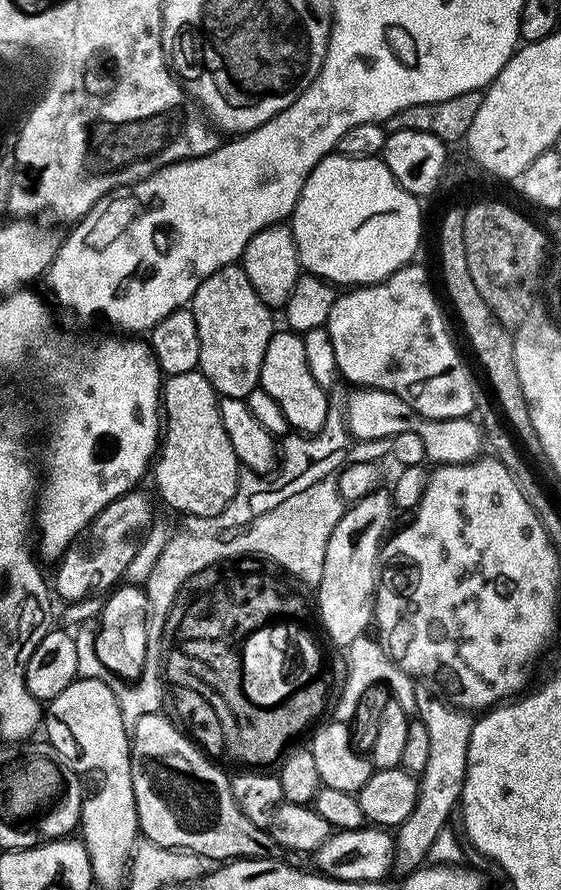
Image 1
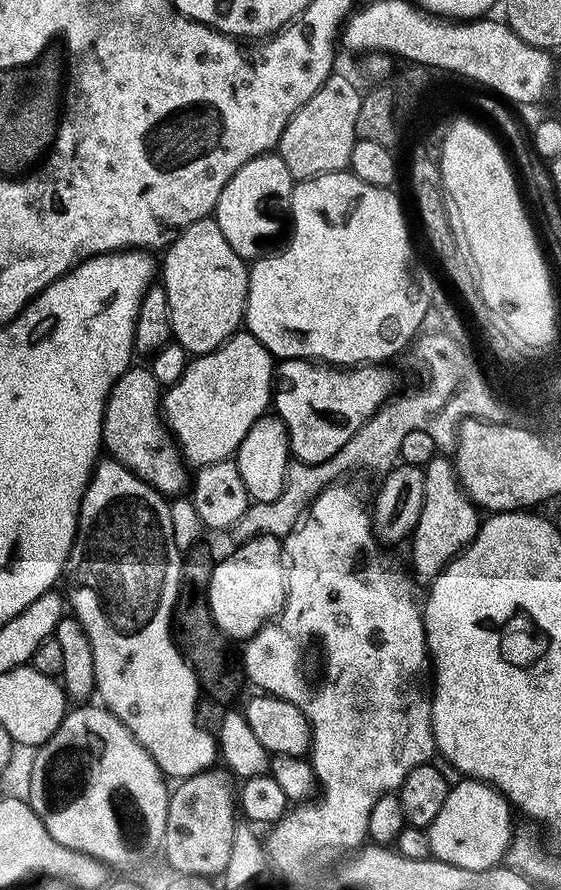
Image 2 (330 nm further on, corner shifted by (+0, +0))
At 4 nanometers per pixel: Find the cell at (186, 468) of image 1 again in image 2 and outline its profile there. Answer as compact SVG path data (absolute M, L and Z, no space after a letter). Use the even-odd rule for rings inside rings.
M129 367L118 378L110 390L104 407L104 442L107 455L128 468L139 480L151 484L157 492L180 494L189 487L186 461L173 437L170 435L162 415L162 385L154 378L151 367Z

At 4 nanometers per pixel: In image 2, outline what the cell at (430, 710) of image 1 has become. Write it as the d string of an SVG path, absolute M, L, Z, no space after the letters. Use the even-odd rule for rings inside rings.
M436 455L431 462L424 465L423 470L424 497L422 506L416 513L416 524L410 533L413 568L411 571L417 581L431 582L475 538L481 526L482 516L461 488L460 480L456 477L456 465L447 455Z

